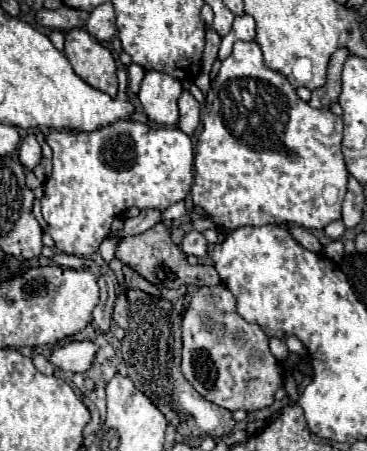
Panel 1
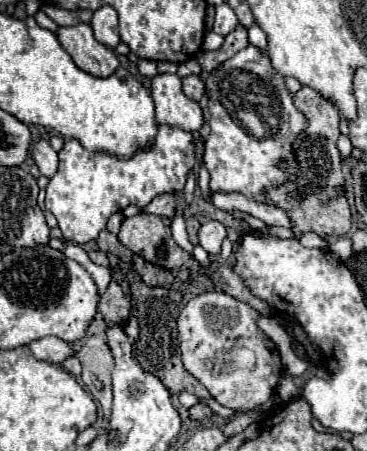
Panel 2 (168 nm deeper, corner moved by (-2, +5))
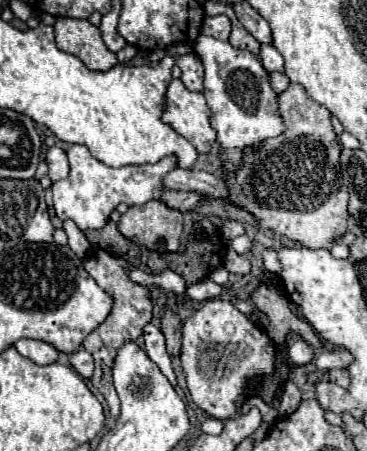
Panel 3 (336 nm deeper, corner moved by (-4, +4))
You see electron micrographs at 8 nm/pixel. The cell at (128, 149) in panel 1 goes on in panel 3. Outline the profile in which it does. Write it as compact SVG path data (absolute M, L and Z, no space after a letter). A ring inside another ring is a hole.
M73 144L67 150L71 172L65 180L53 182L53 206L61 220L73 220L79 230L97 230L109 222L109 214L121 204L143 206L149 200L157 200L163 192L163 176L177 168L175 156L165 156L157 164L141 164L141 166L123 166L111 168L91 156L85 146Z

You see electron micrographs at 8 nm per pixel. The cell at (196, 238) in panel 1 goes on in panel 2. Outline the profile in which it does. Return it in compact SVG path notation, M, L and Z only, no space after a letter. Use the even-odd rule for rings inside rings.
M207 221L199 229L199 245L211 255L221 253L221 243L225 237L227 237L227 229L219 221Z

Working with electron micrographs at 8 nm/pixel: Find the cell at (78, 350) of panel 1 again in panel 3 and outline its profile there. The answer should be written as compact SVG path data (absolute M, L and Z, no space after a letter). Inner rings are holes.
M19 340L13 344L17 348L17 352L29 360L33 360L35 364L39 366L45 366L45 364L53 364L57 362L59 358L59 350L53 348L51 344L47 342L41 342L41 340Z

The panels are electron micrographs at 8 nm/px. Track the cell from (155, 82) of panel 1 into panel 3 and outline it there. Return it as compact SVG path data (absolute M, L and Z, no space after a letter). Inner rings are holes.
M171 80L165 92L165 124L187 138L197 152L205 154L215 144L215 130L209 124L209 106L201 92L191 92L181 80Z

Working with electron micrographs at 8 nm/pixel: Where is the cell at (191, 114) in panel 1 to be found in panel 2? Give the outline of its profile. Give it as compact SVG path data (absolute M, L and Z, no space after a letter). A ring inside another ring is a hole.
M187 75L183 77L183 93L193 99L193 101L199 101L205 93L205 83L199 75Z

